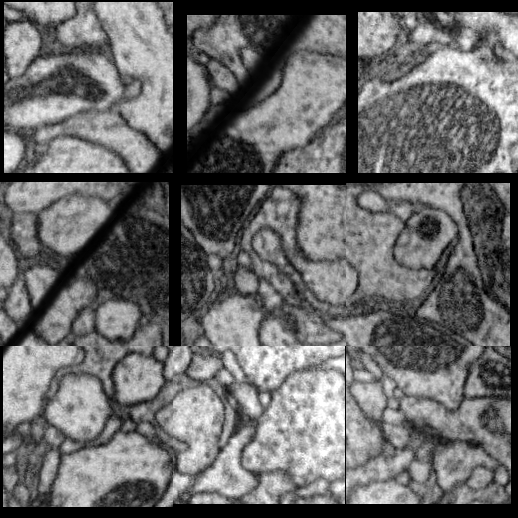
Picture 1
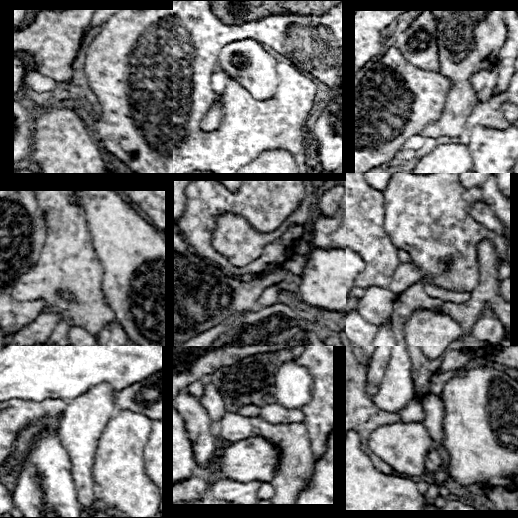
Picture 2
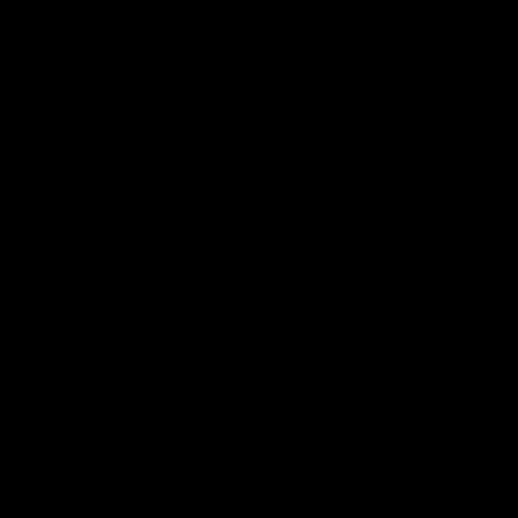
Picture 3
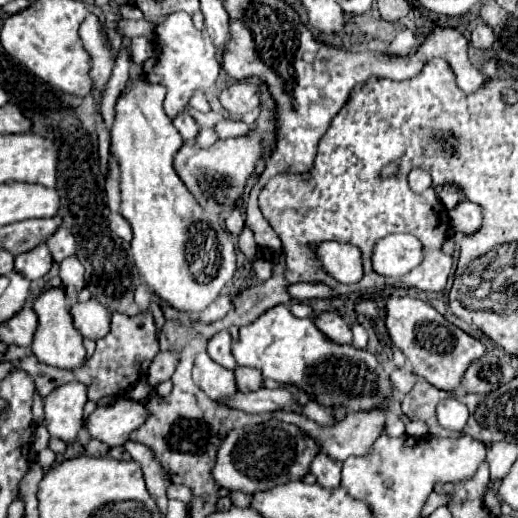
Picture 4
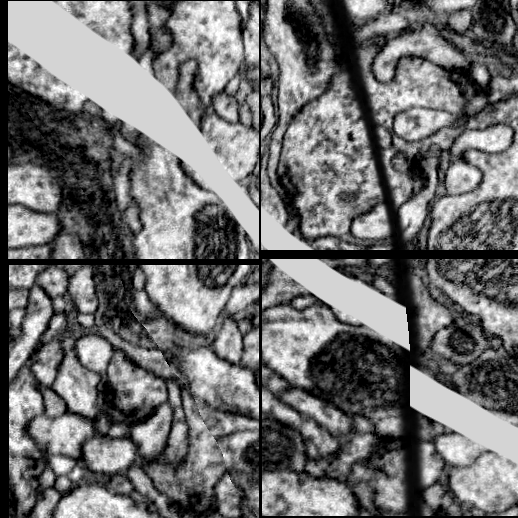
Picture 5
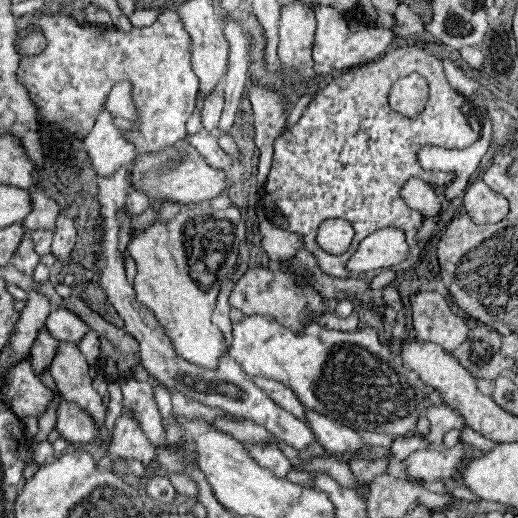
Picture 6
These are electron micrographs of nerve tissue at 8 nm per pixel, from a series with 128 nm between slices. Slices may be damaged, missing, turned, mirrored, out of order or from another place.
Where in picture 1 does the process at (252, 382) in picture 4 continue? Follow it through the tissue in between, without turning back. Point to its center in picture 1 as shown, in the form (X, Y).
(201, 368)

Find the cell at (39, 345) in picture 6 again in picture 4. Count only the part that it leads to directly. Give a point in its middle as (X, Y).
(20, 331)

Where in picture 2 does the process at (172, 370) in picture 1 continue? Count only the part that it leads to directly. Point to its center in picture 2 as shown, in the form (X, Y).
(361, 332)

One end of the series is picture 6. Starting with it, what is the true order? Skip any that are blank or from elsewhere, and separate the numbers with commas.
6, 5, 4, 2, 1

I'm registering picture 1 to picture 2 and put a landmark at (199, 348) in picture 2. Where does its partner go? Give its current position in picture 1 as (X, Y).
(132, 222)

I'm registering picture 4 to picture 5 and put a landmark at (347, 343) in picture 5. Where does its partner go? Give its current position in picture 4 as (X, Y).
(337, 351)

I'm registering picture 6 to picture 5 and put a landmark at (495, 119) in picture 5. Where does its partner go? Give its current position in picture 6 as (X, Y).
(511, 150)

